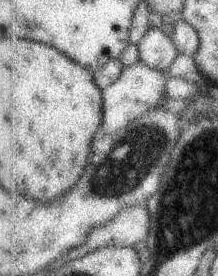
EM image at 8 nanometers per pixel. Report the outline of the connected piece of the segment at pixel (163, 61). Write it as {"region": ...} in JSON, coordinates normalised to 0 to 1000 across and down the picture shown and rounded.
{"region":[[[697,98],[647,141],[647,214],[679,236],[752,261],[775,261],[812,207],[830,196],[794,134],[780,134],[729,105]]]}

